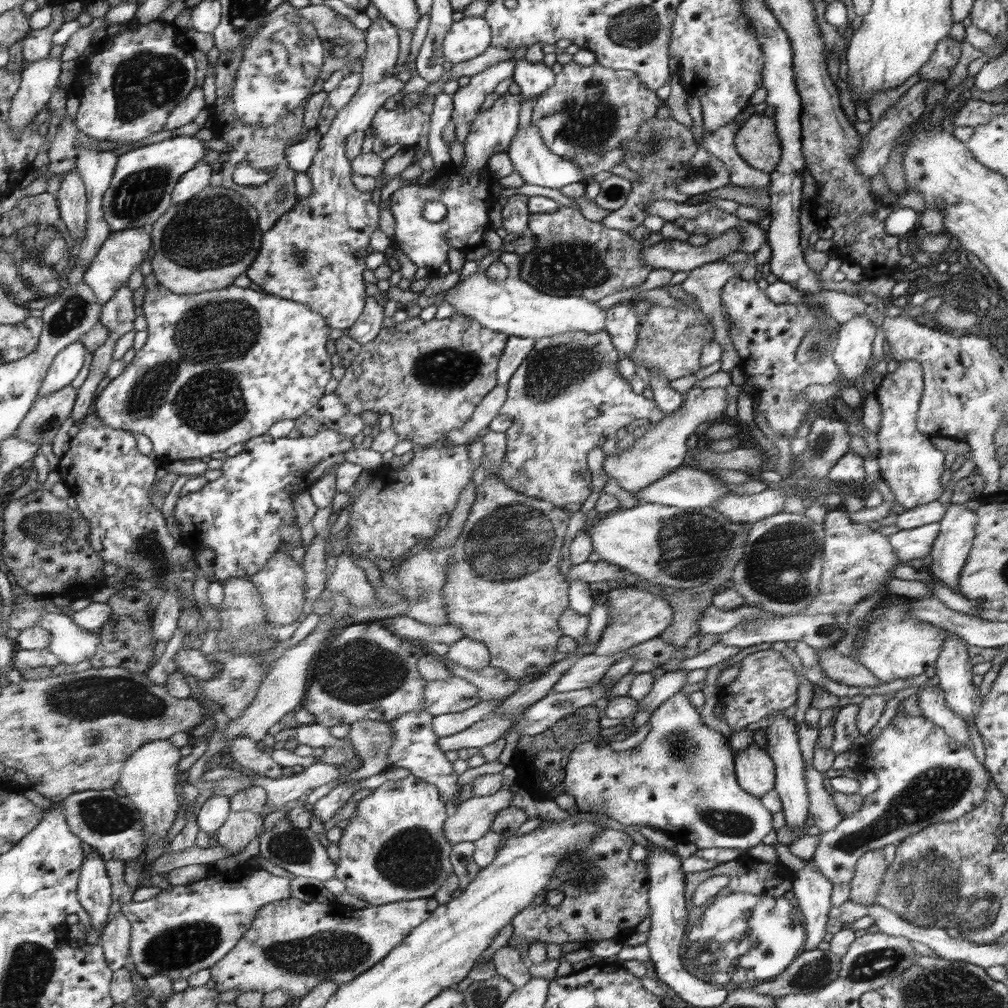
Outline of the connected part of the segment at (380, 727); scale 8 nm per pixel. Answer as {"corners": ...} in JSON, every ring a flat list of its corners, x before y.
{"corners":[[368,719,354,722,347,738,362,762,359,769,346,776,348,780,358,781,385,771,388,750,394,740,388,723]]}

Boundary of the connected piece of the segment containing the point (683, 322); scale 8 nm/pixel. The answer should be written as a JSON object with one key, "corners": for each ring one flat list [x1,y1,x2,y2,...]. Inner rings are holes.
{"corners":[[678,301,674,307,650,305,648,314,642,317,637,332,637,344,629,358,635,365,656,370,668,380,676,380,700,370,700,362,704,348,715,341,714,325,700,311,698,301]]}

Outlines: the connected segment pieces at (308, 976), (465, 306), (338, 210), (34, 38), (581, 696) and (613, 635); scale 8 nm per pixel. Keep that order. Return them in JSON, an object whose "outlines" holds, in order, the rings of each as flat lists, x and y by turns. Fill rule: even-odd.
{"outlines":[[[433,896,387,905,369,904,364,908,346,907,335,902,304,902,294,897,272,902,259,911,239,944,221,961,216,962,211,969,211,986,218,992,237,988,240,992,262,990,264,994,280,988,288,990,291,998,302,1000,302,997,307,996,322,981,332,979,340,986,372,969,391,950,400,946,412,930,427,921,439,905]],[[477,271,443,293,442,299,436,302,437,306,450,304,454,306,456,313,470,316,482,326,500,331,508,337,511,335,528,338,536,342,545,337,555,337,572,331,595,334,607,328,607,311,590,299,544,294,518,277,508,276,505,280,492,280,487,272]],[[384,16,378,19,366,30,366,52,360,58,362,62,362,84,351,101,340,110,338,116,332,121,330,129,320,139,318,152,314,156,312,166,306,170,306,174,312,182,310,197,299,198,299,202,290,212,284,214,272,228,272,231,263,234,261,250,254,264,249,267,247,275,252,283,262,288,267,294,280,295,280,298,292,299,304,306,308,306,312,312,324,316,332,328,346,331,350,329,358,316,362,316,366,292,364,292,365,279,362,272,366,270,368,256,368,240,374,230,378,230,379,211,378,205,372,201,372,195,366,191,360,191,354,183,354,170,351,168,351,159,346,155,347,137,356,131,366,131,371,128,372,118,376,112,383,108,384,102,398,94,405,82,394,76,394,68,399,60,399,34,391,22]],[[59,2,52,4,54,20,50,25,37,31,30,30,30,33,24,37,21,44,22,61,34,63,49,56,53,46,52,36,65,23,64,9]],[[628,673,611,686,596,683,583,690,548,694,530,706,513,728,518,730,521,736,545,732,565,715,576,713,576,710,583,707,593,706,597,700,628,695,630,686,636,678,636,673]],[[634,586,610,588,610,591,604,594,603,600,610,607,611,618,593,652,598,656,612,656,612,654,618,654,618,652,624,652,624,650,636,646,636,644,648,642,648,640,660,636,673,621,674,611,666,599]]]}

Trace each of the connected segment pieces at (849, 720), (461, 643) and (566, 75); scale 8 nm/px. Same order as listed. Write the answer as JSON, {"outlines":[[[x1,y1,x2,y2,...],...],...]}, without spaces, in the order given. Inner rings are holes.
{"outlines":[[[847,705,839,708,839,712,834,721,834,736,830,748,835,754,840,755,848,750,852,750,855,738,859,737,860,731,856,727,859,705]],[[466,637,451,644,445,656,467,669,488,666,491,659,488,647,484,643]],[[570,61,555,75,554,84,535,100,531,124,538,126,544,144,555,155,580,167,586,181,624,162,620,143,636,137,640,125,656,116,660,103,656,91,648,89,632,71,614,70,596,62,582,66]]]}

